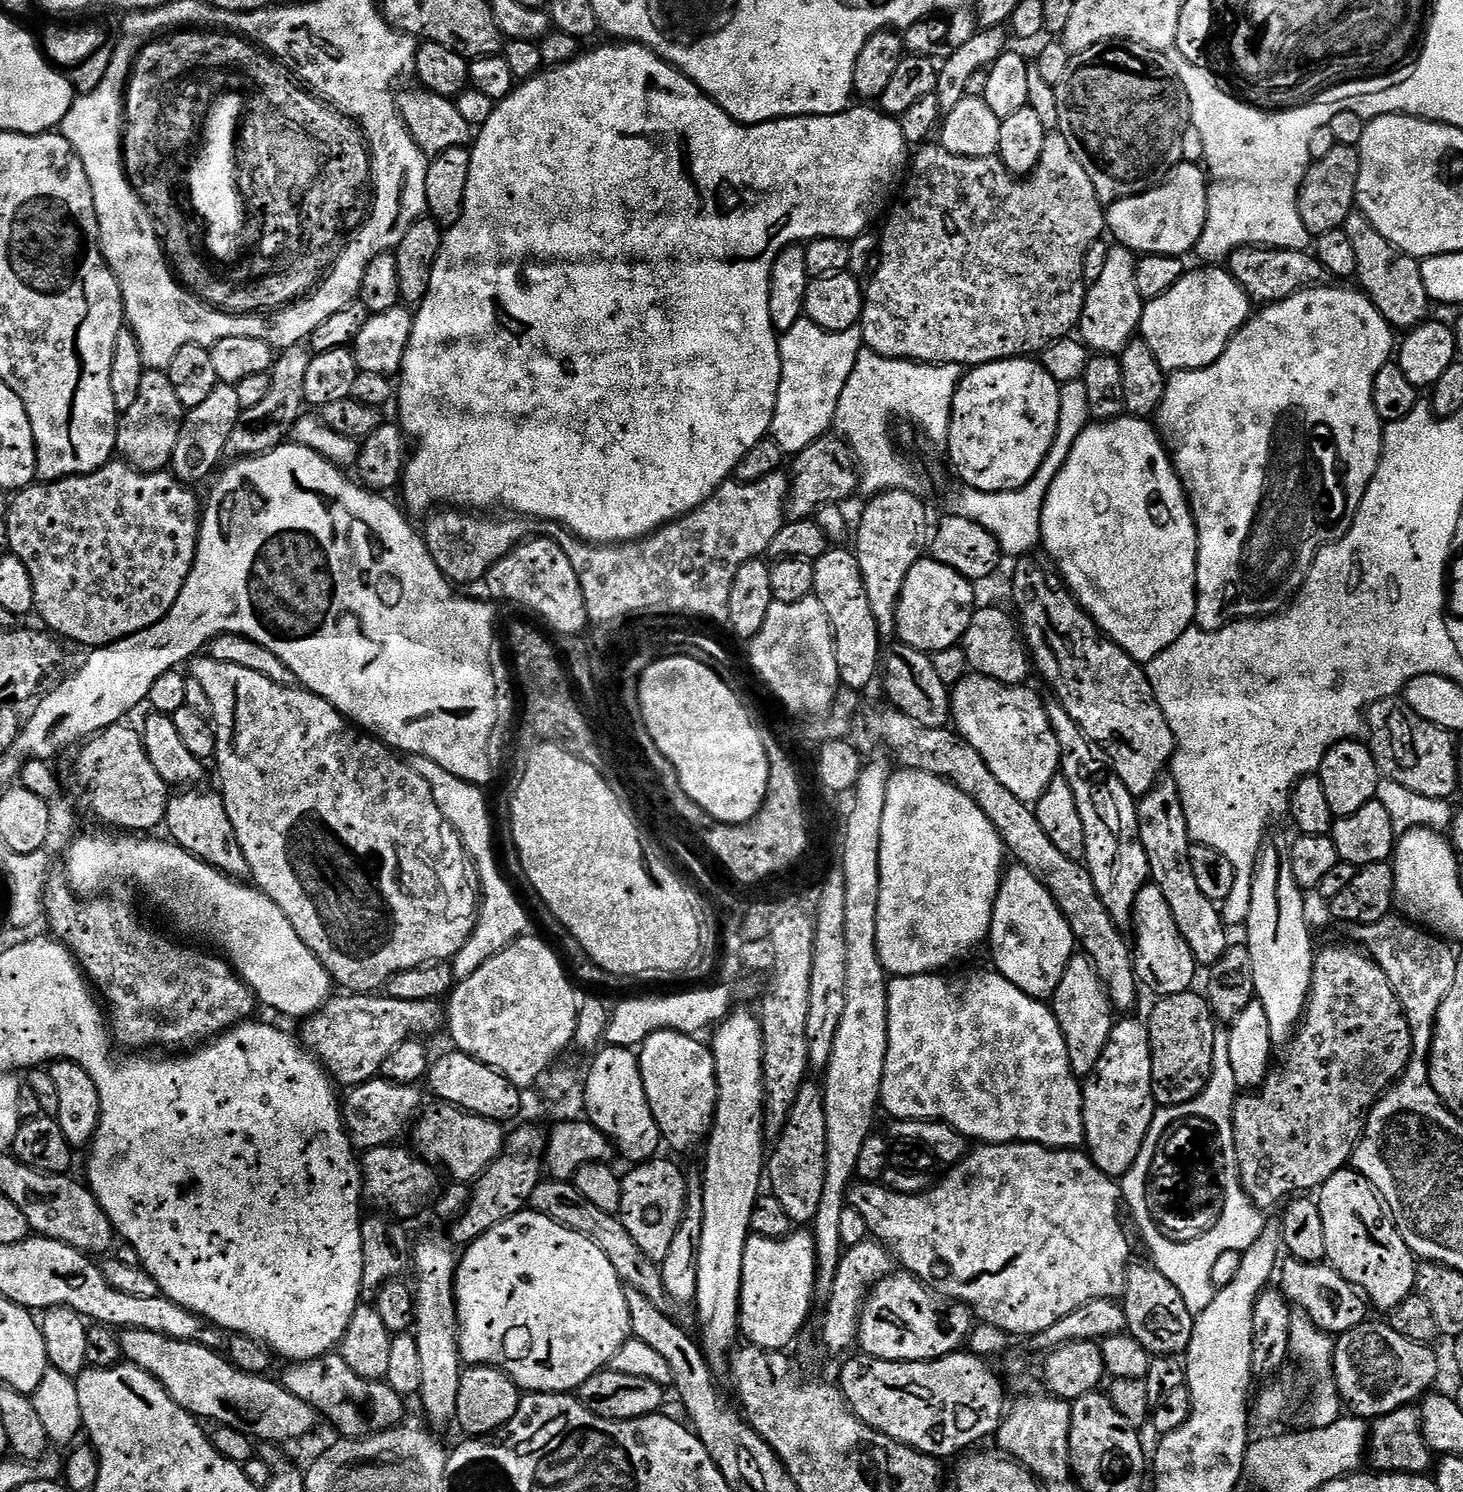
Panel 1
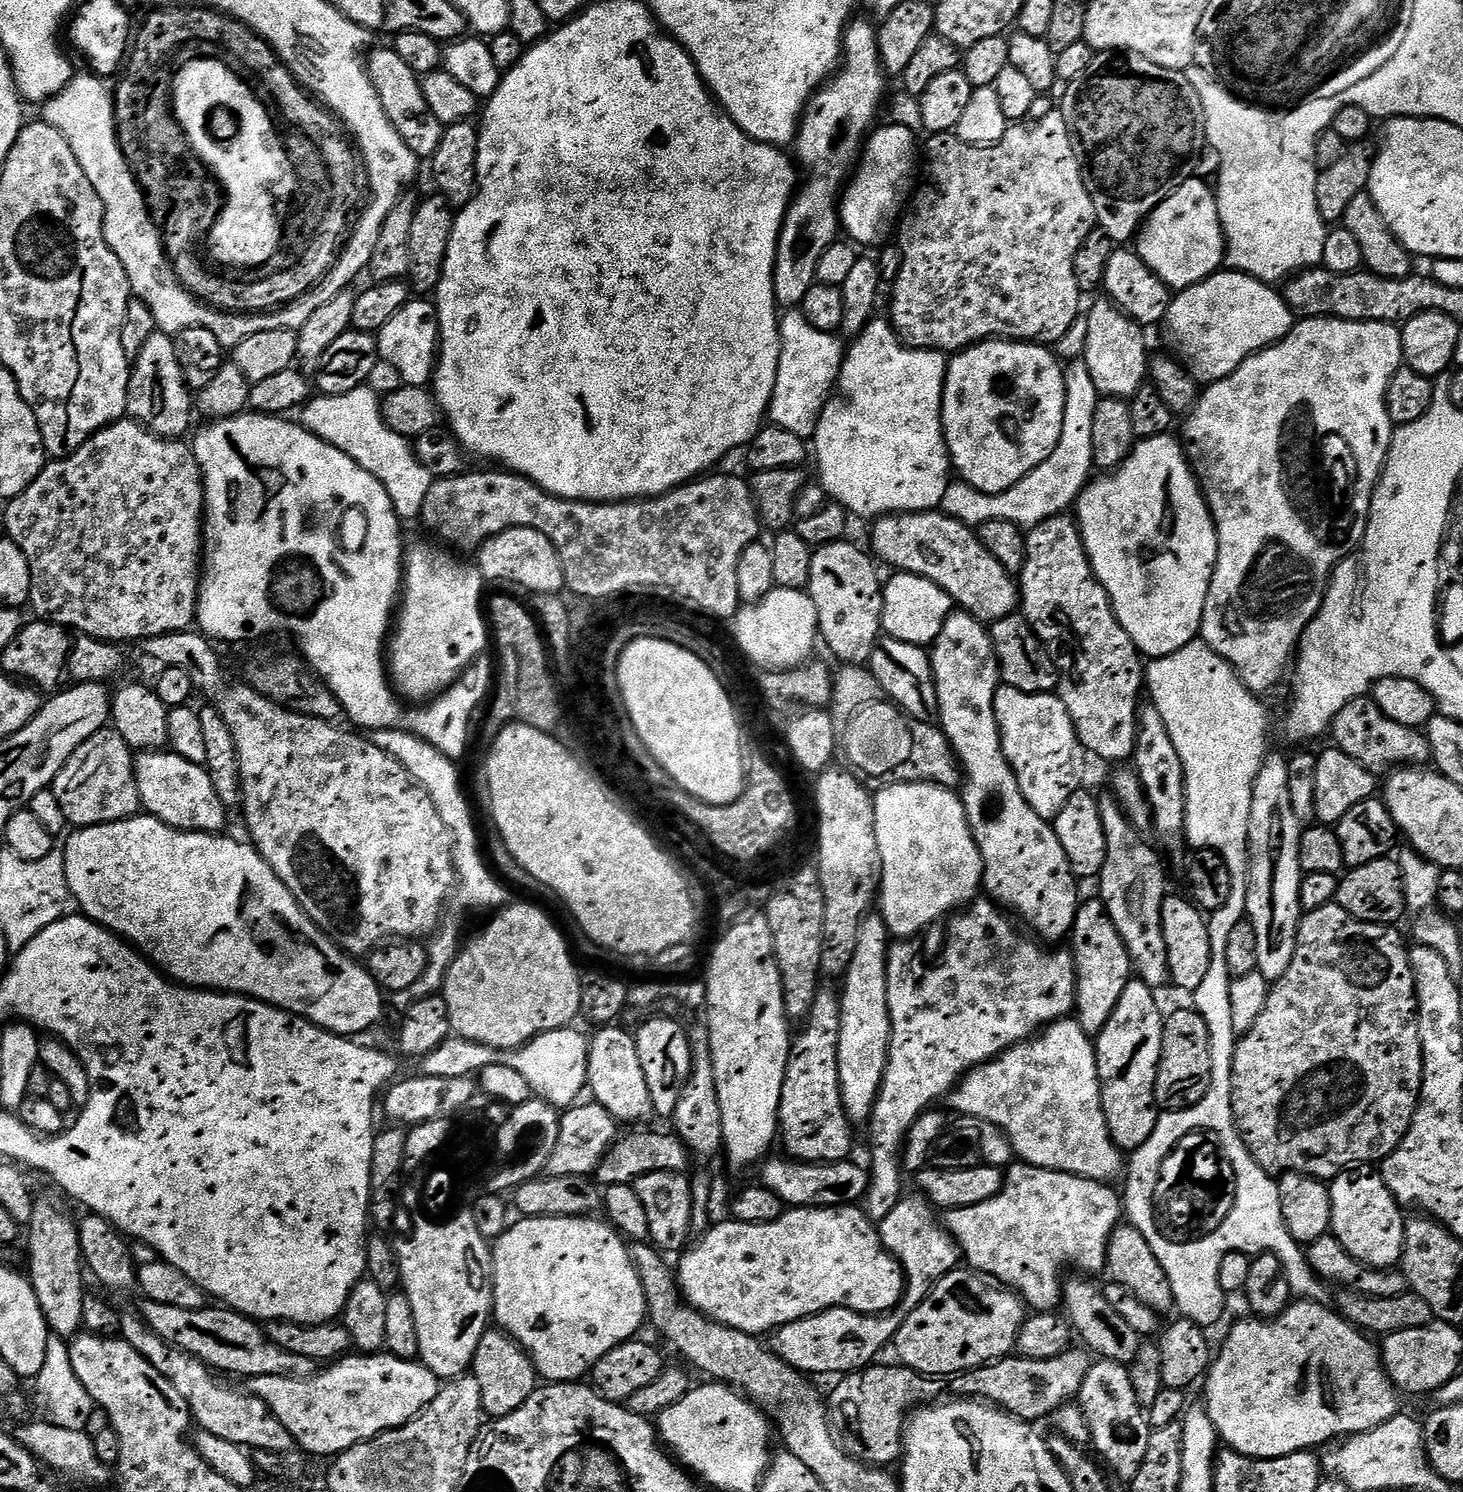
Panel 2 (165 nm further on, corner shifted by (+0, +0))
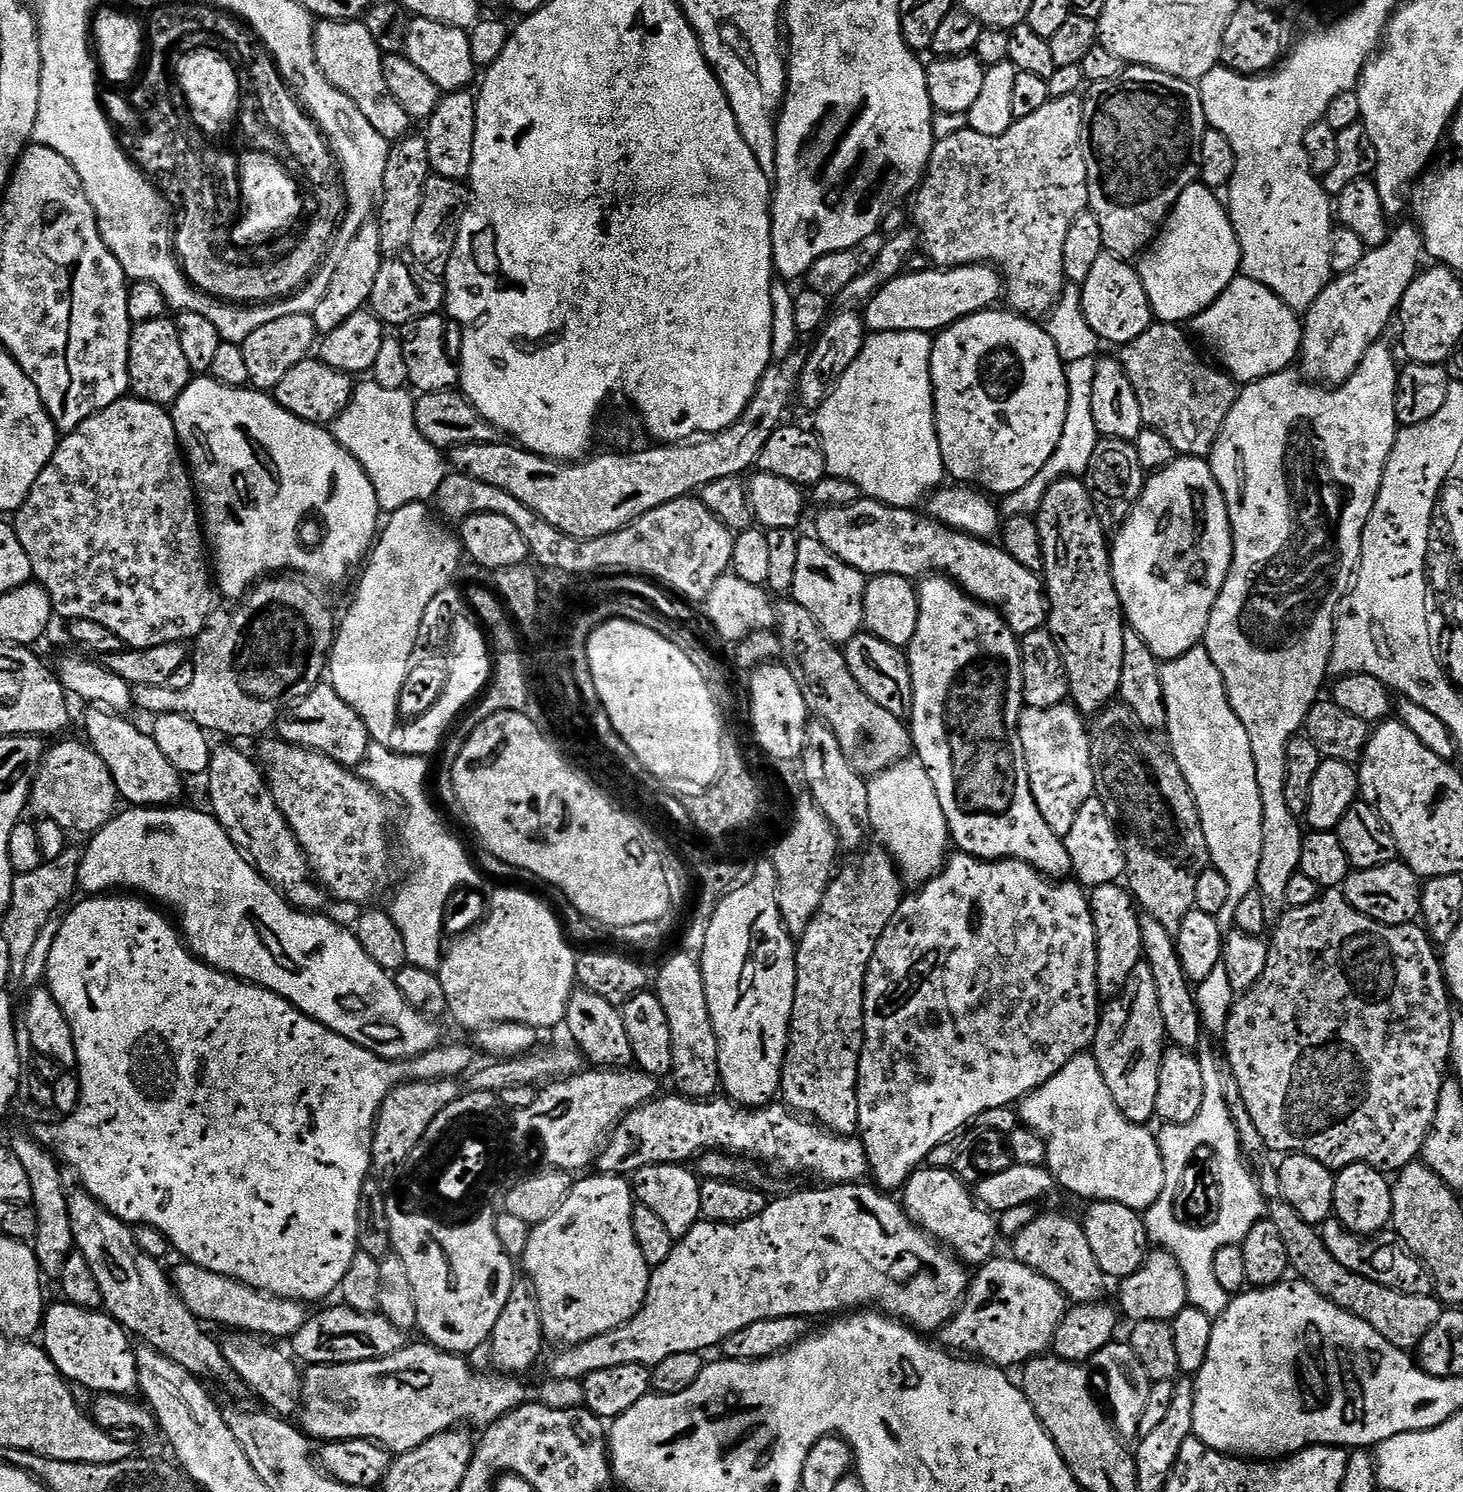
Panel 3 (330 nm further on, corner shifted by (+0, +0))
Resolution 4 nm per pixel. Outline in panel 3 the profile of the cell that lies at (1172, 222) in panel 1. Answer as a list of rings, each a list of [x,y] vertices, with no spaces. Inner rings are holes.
[[[1201,182],[1182,190],[1155,240],[1144,249],[1135,265],[1153,317],[1165,324],[1179,325],[1190,322],[1214,303],[1241,268],[1240,243],[1227,207],[1218,202],[1213,189]]]

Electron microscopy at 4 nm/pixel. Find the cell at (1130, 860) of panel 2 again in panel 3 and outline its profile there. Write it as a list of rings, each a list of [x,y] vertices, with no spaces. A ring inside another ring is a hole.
[[[1148,914],[1141,919],[1142,946],[1144,947],[1143,959],[1154,973],[1154,986],[1158,986],[1158,1010],[1162,1010],[1165,1037],[1175,1047],[1189,1050],[1199,1049],[1202,1025],[1200,1011],[1196,1005],[1194,985],[1189,980],[1186,970],[1182,970],[1182,962],[1178,958],[1176,941],[1173,933],[1162,926],[1156,917]]]

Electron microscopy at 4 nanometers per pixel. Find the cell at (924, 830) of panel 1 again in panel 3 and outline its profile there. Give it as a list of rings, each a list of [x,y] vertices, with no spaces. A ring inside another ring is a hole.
[[[909,758],[880,772],[868,780],[868,801],[870,802],[870,818],[868,823],[874,836],[885,852],[892,857],[905,885],[923,886],[932,877],[940,873],[950,855],[950,837],[946,814],[942,814],[942,802],[938,802],[938,794],[934,790],[934,782],[930,782],[930,774],[919,759]]]

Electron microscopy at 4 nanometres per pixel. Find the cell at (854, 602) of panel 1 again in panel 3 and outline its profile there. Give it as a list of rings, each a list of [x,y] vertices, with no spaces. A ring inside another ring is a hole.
[[[815,538],[801,539],[798,546],[798,567],[790,596],[806,606],[821,632],[837,646],[847,646],[864,628],[864,595],[868,580],[863,572],[842,562]]]

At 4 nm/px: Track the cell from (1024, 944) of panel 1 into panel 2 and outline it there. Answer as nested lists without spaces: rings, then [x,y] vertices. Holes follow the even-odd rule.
[[[953,611],[946,626],[942,626],[942,634],[938,634],[936,643],[931,645],[930,659],[938,694],[938,727],[956,752],[956,759],[962,769],[964,813],[984,863],[983,891],[987,899],[1011,913],[1025,929],[1033,928],[1028,930],[1035,933],[1041,941],[1060,940],[1063,936],[1065,939],[1071,933],[1076,912],[1082,903],[1082,895],[1076,889],[1078,877],[1072,872],[1070,858],[1066,858],[1062,842],[1058,842],[1055,827],[1034,814],[1034,810],[1030,810],[1030,802],[1022,798],[1018,778],[1002,750],[1000,727],[994,714],[994,698],[996,691],[1002,687],[1002,681],[992,645],[992,633],[969,612]]]

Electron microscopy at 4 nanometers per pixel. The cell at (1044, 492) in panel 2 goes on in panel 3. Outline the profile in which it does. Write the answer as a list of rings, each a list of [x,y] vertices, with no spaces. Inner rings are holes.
[[[1082,358],[1079,362],[1070,362],[1064,373],[1068,379],[1068,409],[1066,410],[1066,426],[1062,426],[1062,438],[1050,454],[1050,462],[1042,466],[1042,470],[1022,490],[1003,497],[1002,512],[1005,517],[1030,516],[1035,517],[1042,506],[1042,498],[1054,486],[1054,482],[1065,478],[1080,478],[1087,473],[1090,458],[1094,458],[1094,446],[1101,440],[1100,431],[1094,426],[1094,410],[1092,395],[1094,394],[1094,376],[1097,361],[1093,358]]]

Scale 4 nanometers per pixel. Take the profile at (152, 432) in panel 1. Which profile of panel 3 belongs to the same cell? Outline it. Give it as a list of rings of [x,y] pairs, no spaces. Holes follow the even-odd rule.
[[[175,319],[147,320],[133,327],[128,373],[130,392],[135,399],[161,406],[176,403],[182,390],[186,390],[188,383],[193,380],[194,373],[190,362],[186,362],[186,353],[183,352],[182,342],[178,338]]]

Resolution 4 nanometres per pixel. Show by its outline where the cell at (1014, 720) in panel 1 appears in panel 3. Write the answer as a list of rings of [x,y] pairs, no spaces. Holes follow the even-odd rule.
[[[1068,702],[1053,708],[1025,707],[1020,716],[1022,750],[1026,750],[1034,802],[1038,802],[1038,810],[1042,810],[1042,818],[1046,818],[1050,830],[1062,838],[1070,834],[1070,826],[1074,826],[1078,810],[1093,799],[1096,790],[1090,754],[1092,737],[1089,725],[1084,725],[1083,719],[1080,709]]]

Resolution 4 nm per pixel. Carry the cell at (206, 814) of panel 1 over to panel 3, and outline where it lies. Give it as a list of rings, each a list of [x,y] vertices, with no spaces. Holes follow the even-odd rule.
[[[99,706],[87,709],[84,728],[88,731],[90,746],[106,762],[121,801],[132,806],[172,806],[184,792],[182,774],[162,754],[158,742],[147,731],[139,732],[134,725],[120,714],[113,714]]]

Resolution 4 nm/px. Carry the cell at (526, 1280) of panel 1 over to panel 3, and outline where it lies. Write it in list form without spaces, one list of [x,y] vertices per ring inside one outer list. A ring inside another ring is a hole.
[[[620,1174],[595,1175],[580,1178],[585,1180],[577,1179],[561,1199],[556,1212],[550,1214],[546,1222],[533,1227],[530,1242],[526,1242],[522,1257],[523,1275],[530,1281],[539,1298],[545,1337],[549,1341],[557,1340],[560,1346],[581,1344],[630,1322],[630,1318],[638,1314],[648,1293],[650,1269],[636,1241],[632,1221],[632,1185]]]

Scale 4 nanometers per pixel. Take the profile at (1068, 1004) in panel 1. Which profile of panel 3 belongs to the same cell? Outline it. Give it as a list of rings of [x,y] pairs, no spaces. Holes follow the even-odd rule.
[[[1120,882],[1091,889],[1090,903],[1098,946],[1098,990],[1101,997],[1115,998],[1122,994],[1122,986],[1126,986],[1134,966],[1142,963],[1142,916],[1138,911],[1136,897]]]

